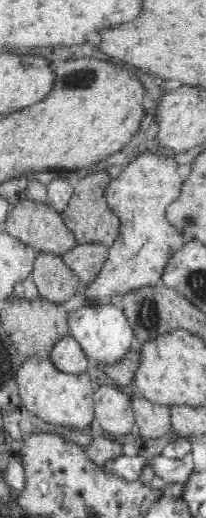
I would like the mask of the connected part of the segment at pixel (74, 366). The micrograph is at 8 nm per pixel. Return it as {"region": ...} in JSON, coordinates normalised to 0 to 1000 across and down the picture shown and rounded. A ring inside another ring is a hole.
{"region":[[[340,647],[267,664],[238,691],[277,712],[335,722],[422,720],[442,693],[403,668]]]}

